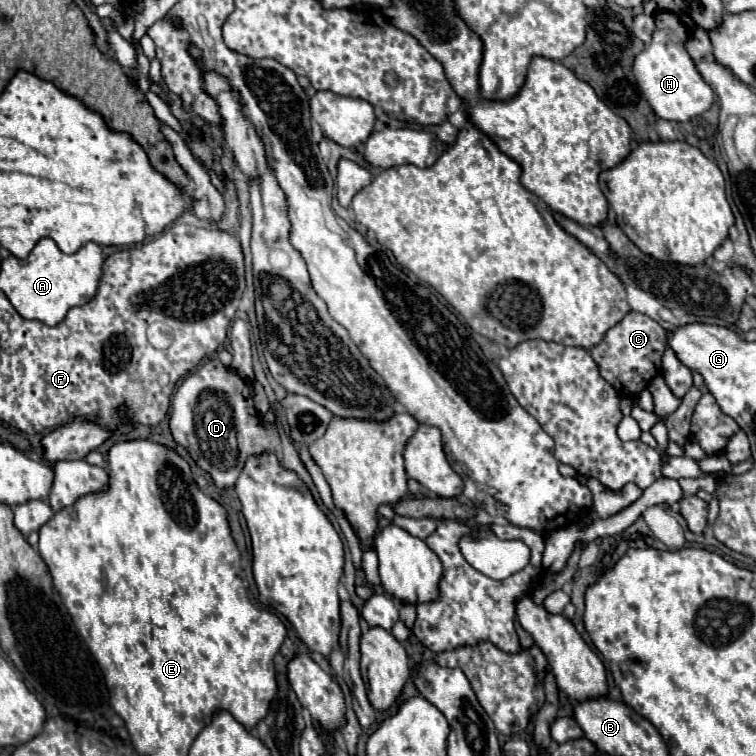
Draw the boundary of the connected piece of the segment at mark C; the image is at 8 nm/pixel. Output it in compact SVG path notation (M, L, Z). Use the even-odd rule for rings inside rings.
M631 311L605 333L605 337L599 345L595 345L591 349L591 357L599 365L601 377L621 397L635 399L643 389L649 387L653 377L657 377L657 373L661 373L661 359L663 359L663 353L667 347L665 337L667 337L667 331L659 325L659 321L655 321L643 313Z

